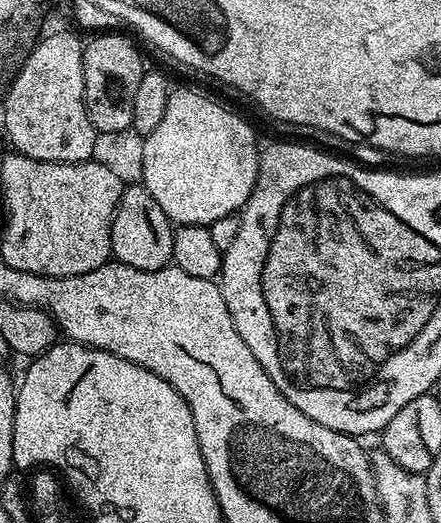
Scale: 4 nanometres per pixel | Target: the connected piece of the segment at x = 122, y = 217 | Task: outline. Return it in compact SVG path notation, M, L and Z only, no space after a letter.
M140 183L127 184L122 190L122 198L116 207L116 215L112 219L113 260L124 263L128 267L136 267L140 271L156 271L165 269L172 261L172 239L175 224L152 195Z

